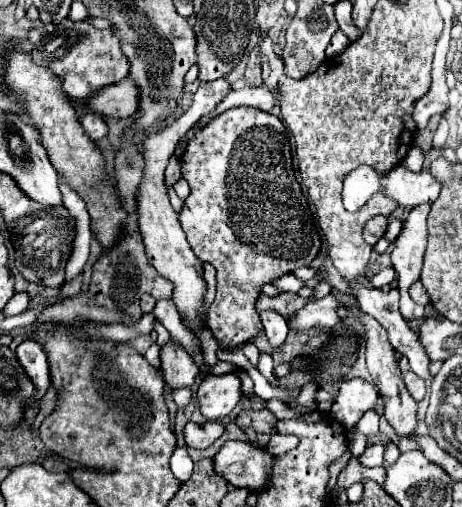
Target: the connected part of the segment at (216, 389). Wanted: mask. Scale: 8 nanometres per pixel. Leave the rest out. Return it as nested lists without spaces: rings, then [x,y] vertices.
[[[227,372],[223,376],[205,376],[197,390],[199,408],[207,420],[221,420],[229,416],[239,400],[241,378],[237,372]]]

